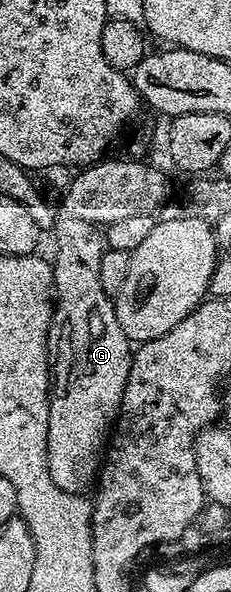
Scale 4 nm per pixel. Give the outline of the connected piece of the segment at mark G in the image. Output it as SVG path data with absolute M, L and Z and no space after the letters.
M64 212L56 217L52 237L56 240L57 252L52 258L55 303L47 340L51 363L47 476L60 490L82 494L97 479L111 426L117 419L119 406L122 405L133 353L130 341L120 329L113 299L100 285L100 259L106 247L99 227L85 222L84 219L72 218Z

